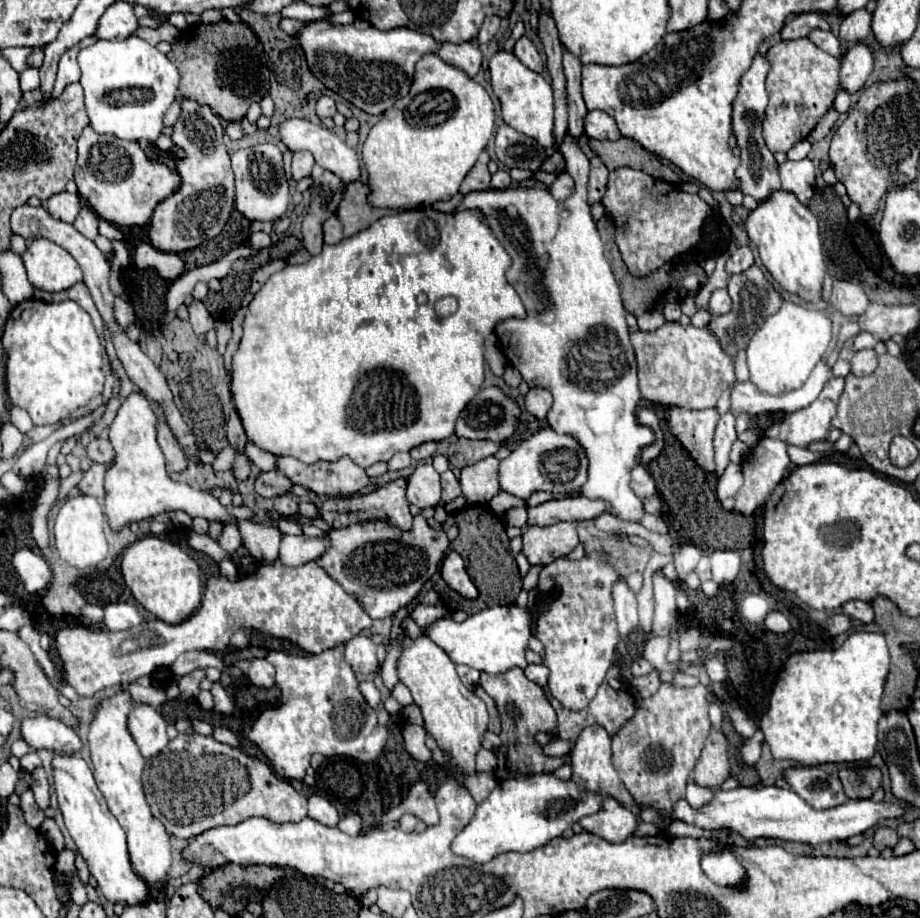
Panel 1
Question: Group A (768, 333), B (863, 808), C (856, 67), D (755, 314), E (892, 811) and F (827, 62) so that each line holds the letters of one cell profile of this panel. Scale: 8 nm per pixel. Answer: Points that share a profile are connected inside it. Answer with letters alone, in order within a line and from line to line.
A
B E
C
D
F

